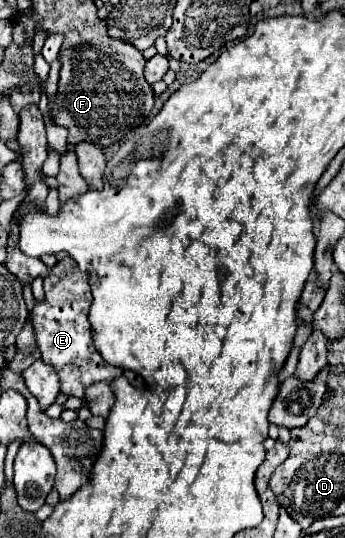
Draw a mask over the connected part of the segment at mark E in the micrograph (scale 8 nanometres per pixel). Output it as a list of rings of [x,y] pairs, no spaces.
[[[60,256],[56,266],[44,278],[44,292],[46,292],[44,302],[34,304],[32,324],[36,330],[38,346],[42,350],[42,360],[56,368],[60,376],[62,392],[68,396],[84,398],[84,392],[90,384],[100,380],[114,380],[116,376],[122,376],[124,370],[104,362],[104,358],[98,354],[98,350],[92,344],[92,332],[88,322],[88,308],[92,300],[88,274],[80,272],[72,258]]]

